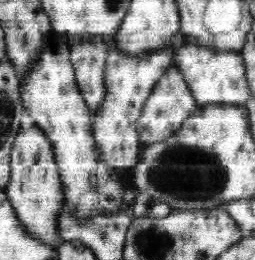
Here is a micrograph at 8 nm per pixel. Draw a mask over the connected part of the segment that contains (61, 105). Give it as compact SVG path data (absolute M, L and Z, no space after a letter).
M64 36L47 37L43 58L39 66L24 80L21 80L20 97L26 112L35 124L44 131L48 142L52 143L54 159L59 167L65 202L73 218L84 222L88 217L110 215L120 212L124 204L126 188L120 183L117 170L108 170L98 178L94 176L94 166L102 166L102 152L95 143L93 115L81 96L75 79L75 69L70 61L70 43Z

